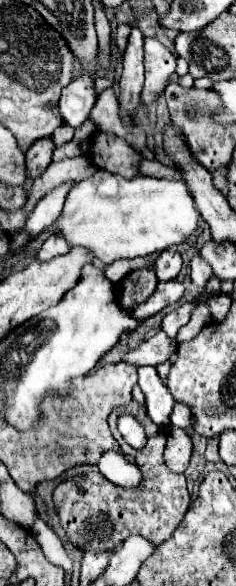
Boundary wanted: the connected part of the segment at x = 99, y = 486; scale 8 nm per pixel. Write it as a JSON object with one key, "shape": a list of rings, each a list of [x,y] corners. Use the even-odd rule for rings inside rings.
{"shape":[[[132,401],[130,405],[114,409],[108,419],[110,431],[120,443],[120,449],[136,457],[138,469],[144,475],[142,487],[136,487],[136,489],[116,487],[100,471],[88,471],[86,475],[72,477],[54,489],[52,501],[56,507],[56,515],[60,519],[60,525],[66,531],[68,541],[84,553],[116,551],[116,547],[122,545],[130,535],[140,535],[152,543],[166,541],[176,529],[176,525],[182,521],[184,513],[188,511],[190,493],[186,489],[184,475],[172,473],[162,461],[162,453],[166,445],[166,429],[154,425],[150,419],[146,419],[142,411],[144,409]],[[121,415],[134,415],[142,423],[148,435],[144,449],[134,449],[124,441],[124,437],[120,435],[117,428],[117,421]]]}

